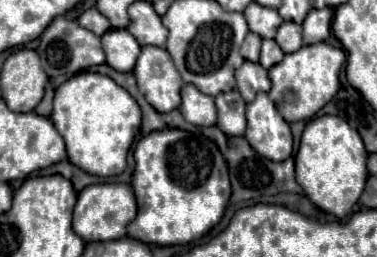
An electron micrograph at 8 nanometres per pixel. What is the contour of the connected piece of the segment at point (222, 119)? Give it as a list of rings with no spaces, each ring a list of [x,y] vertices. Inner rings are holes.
[[[234,89],[228,93],[222,93],[216,97],[216,107],[218,107],[218,127],[234,137],[234,135],[244,135],[246,129],[246,117],[244,117],[244,99],[242,95]]]

